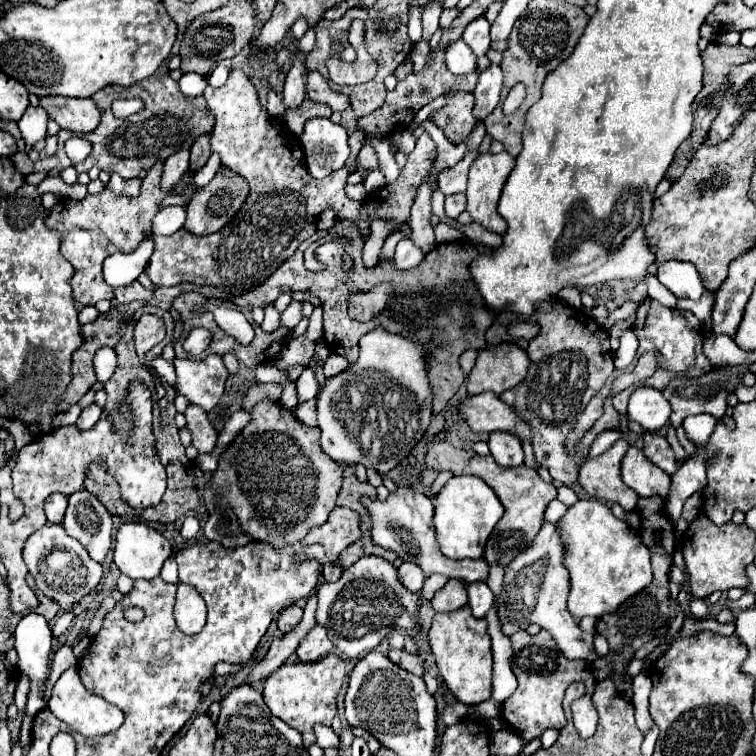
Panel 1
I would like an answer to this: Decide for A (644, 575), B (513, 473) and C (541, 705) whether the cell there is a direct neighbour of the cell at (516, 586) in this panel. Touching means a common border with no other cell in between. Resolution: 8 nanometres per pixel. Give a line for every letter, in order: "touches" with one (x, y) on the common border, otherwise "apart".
A: touches (568, 574)
B: touches (527, 547)
C: touches (560, 650)

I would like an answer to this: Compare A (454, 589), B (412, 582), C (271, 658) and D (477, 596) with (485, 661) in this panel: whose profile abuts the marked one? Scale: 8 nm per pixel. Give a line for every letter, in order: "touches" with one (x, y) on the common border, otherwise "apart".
A: touches (451, 611)
B: apart
C: apart
D: touches (473, 614)

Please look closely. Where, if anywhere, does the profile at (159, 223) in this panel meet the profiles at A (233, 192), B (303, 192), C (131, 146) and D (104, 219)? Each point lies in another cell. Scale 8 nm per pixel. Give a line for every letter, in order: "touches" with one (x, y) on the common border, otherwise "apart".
A: touches (185, 217)
B: touches (168, 235)
C: apart
D: touches (152, 221)

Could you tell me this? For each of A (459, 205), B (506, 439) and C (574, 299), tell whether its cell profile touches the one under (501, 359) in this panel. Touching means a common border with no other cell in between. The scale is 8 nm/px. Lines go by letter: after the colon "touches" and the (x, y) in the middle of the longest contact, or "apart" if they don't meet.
A: apart
B: apart
C: apart

